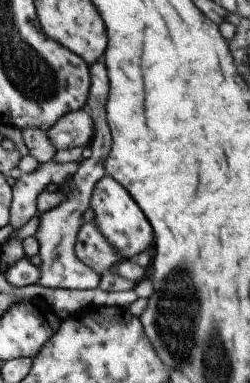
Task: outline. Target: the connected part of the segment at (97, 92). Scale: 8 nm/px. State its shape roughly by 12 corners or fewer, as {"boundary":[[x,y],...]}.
{"boundary":[[103,62],[88,67],[89,158],[33,236],[47,288],[93,290],[100,274],[74,255],[83,212],[111,146]]}

